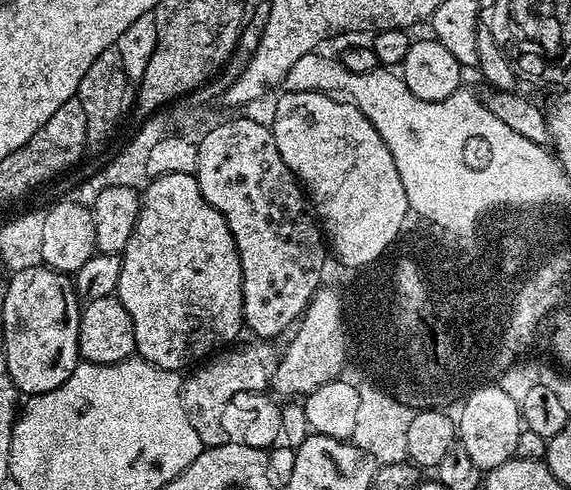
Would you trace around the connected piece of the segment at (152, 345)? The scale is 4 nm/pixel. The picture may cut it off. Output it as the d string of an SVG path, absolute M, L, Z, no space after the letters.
M165 174L153 178L145 189L136 227L120 254L122 266L116 296L132 315L137 356L161 369L182 371L185 365L193 366L239 340L238 332L244 329L240 255L224 215L204 199L195 174Z

